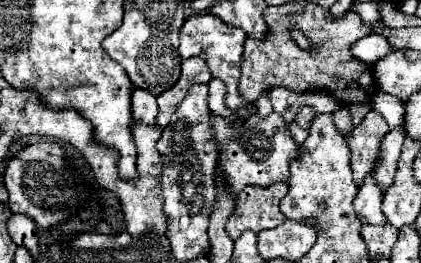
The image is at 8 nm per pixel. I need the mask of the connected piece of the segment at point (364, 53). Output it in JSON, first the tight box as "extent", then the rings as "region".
{"extent":[351,35,391,65],"region":[[[367,35],[367,37],[363,37],[363,39],[359,39],[351,45],[351,53],[359,61],[373,65],[373,63],[377,63],[379,59],[383,59],[385,55],[391,53],[391,45],[387,43],[387,39],[383,39],[379,35]]]}

